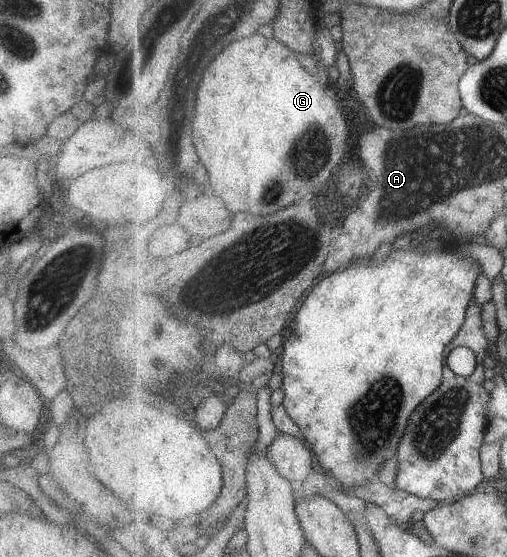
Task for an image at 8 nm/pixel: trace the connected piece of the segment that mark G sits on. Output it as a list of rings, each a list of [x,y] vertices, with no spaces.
[[[254,34],[228,45],[224,53],[218,54],[216,59],[210,63],[208,71],[204,73],[204,79],[198,89],[198,99],[196,99],[196,121],[194,121],[194,141],[200,159],[210,171],[212,187],[216,195],[220,195],[232,211],[250,211],[256,215],[270,215],[286,205],[292,205],[294,201],[300,201],[302,197],[308,197],[310,200],[316,192],[328,190],[330,188],[331,178],[334,169],[344,161],[346,149],[348,149],[348,135],[350,129],[344,118],[344,113],[338,105],[334,95],[329,87],[324,87],[313,75],[302,66],[298,57],[294,55],[295,51],[289,48],[285,43],[274,38],[267,38],[261,34]]]

